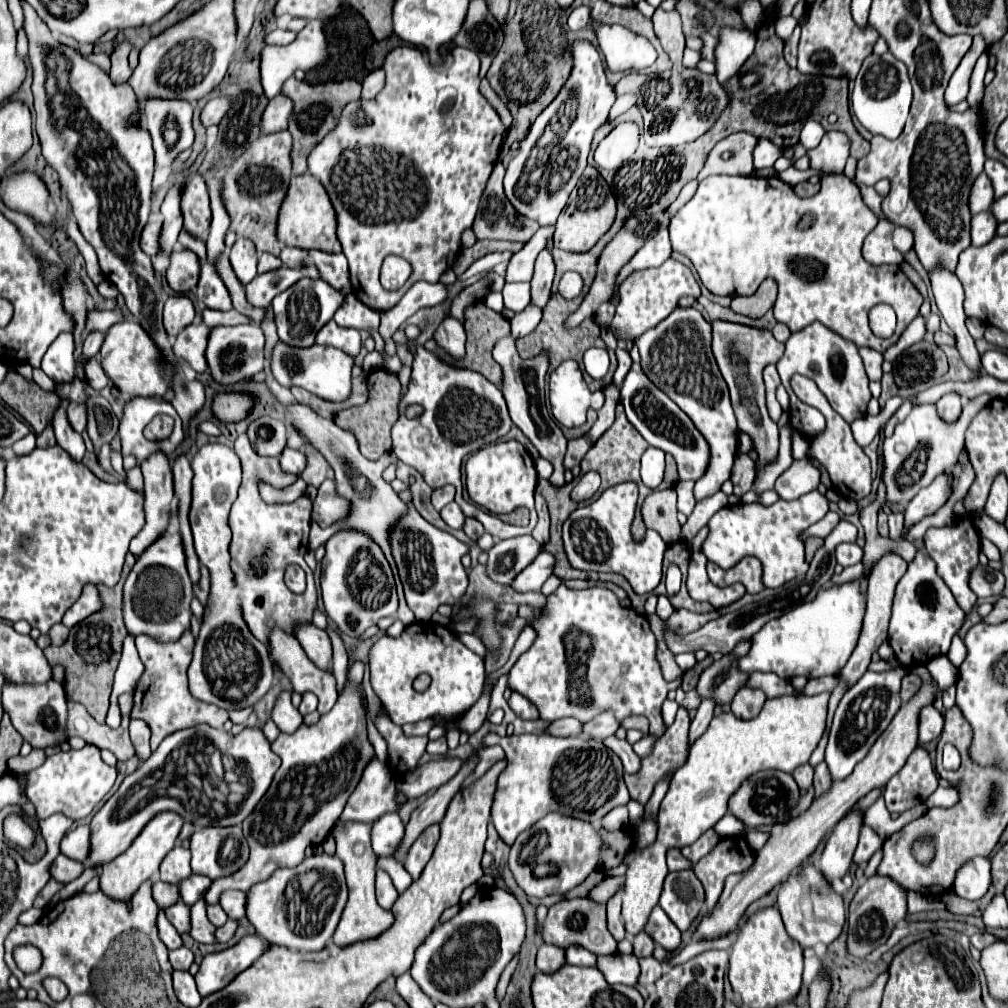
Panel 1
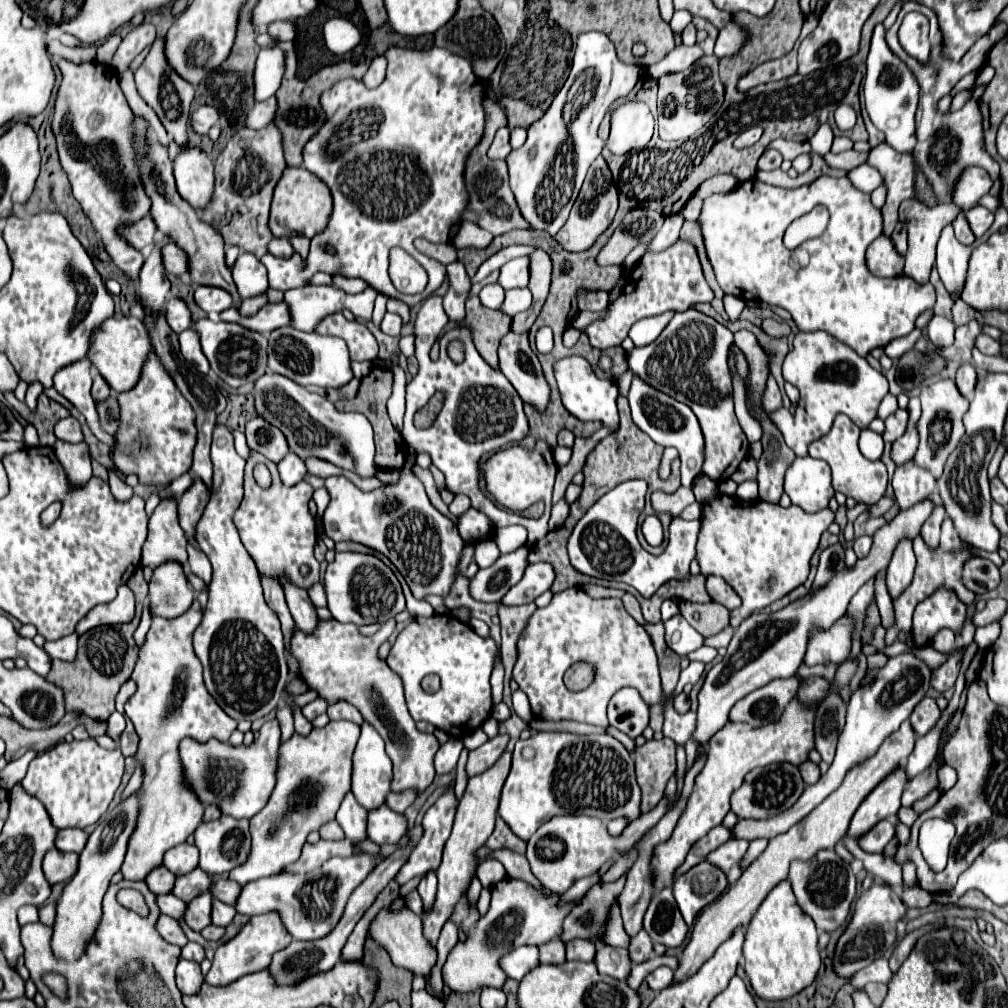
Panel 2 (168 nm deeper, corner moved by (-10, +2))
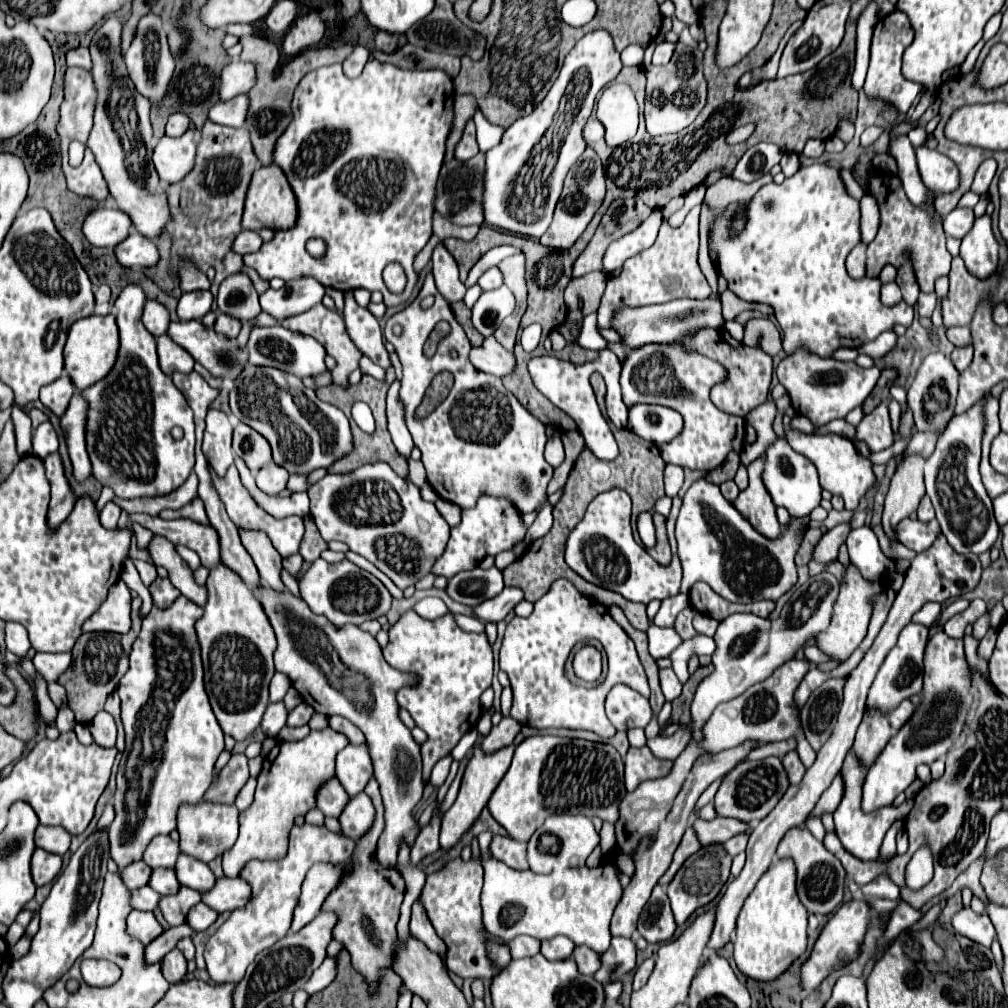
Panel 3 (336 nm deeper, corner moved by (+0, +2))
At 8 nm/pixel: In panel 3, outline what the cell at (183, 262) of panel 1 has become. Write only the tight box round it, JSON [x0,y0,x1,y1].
[115,232,159,268]

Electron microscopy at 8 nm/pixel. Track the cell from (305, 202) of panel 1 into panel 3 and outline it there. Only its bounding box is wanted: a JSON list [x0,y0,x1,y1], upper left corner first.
[243,166,299,232]

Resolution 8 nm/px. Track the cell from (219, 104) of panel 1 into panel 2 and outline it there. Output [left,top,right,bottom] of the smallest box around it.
[191,106,219,134]

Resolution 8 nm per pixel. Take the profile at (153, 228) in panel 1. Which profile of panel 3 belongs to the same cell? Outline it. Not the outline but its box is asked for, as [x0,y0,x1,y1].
[83,208,133,248]

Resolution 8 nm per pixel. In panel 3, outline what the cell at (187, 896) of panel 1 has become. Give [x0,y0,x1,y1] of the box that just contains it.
[149,868,181,896]

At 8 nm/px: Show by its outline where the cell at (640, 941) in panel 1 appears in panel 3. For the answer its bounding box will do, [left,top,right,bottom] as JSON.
[595,936,635,982]

